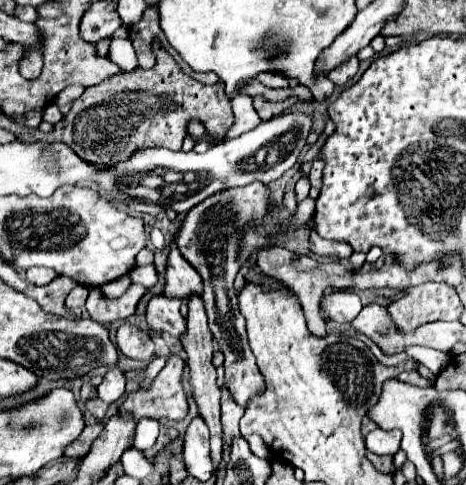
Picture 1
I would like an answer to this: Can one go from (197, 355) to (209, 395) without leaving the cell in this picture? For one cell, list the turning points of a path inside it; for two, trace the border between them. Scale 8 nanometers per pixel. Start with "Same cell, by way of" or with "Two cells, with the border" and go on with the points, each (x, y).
Same cell, by way of (198, 377)

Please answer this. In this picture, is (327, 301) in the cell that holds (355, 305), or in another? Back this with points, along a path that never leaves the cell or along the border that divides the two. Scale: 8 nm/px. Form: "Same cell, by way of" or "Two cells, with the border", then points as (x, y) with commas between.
Same cell, by way of (341, 306)

